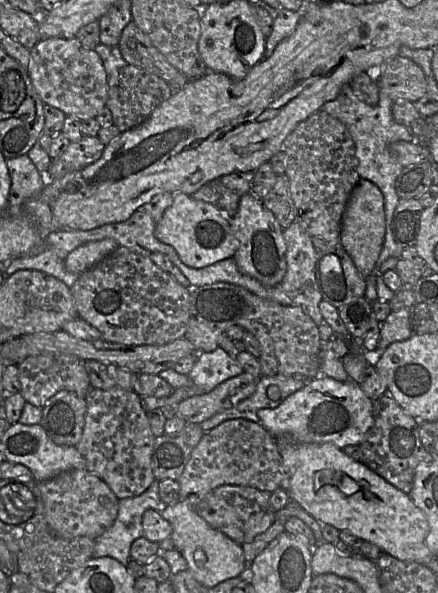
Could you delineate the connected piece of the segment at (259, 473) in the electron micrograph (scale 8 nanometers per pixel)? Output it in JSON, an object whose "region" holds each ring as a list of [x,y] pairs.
{"region":[[[231,419],[207,431],[192,450],[177,479],[179,500],[195,506],[212,490],[222,485],[248,486],[273,492],[283,488],[284,469],[278,440],[261,424],[246,419]]]}

